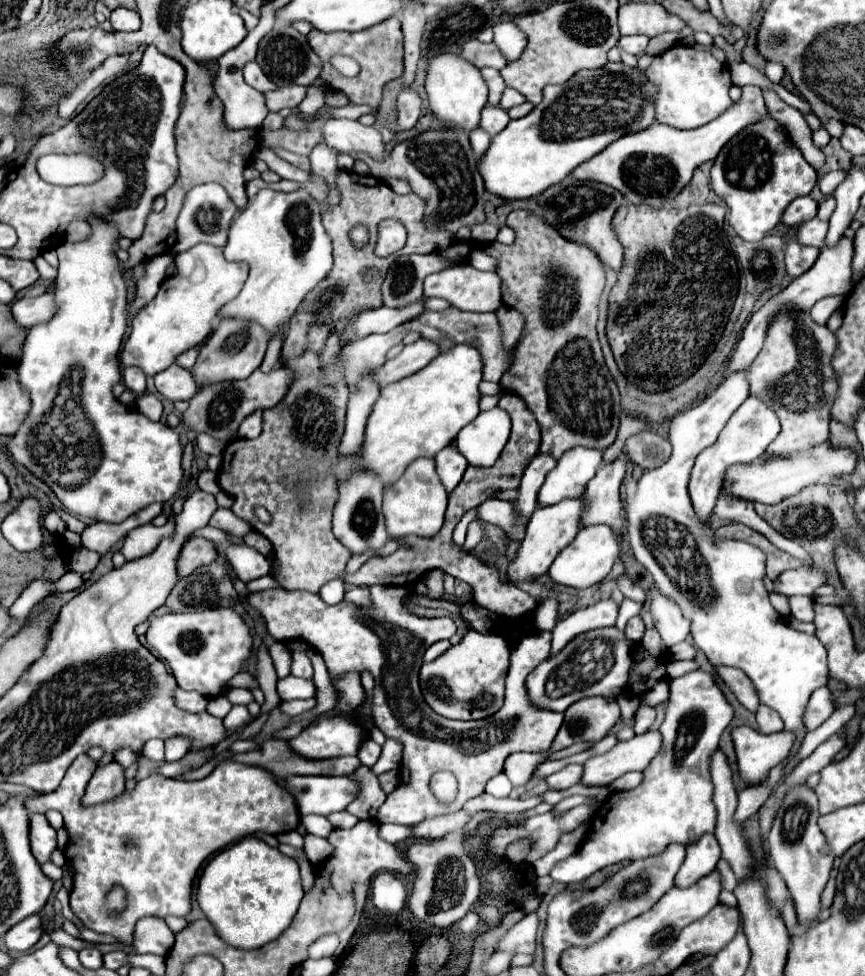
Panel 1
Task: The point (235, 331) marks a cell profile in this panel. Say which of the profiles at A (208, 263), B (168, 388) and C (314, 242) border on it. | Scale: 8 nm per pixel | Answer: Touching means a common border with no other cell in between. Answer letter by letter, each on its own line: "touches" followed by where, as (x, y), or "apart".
A: touches (210, 334)
B: touches (195, 378)
C: touches (249, 319)

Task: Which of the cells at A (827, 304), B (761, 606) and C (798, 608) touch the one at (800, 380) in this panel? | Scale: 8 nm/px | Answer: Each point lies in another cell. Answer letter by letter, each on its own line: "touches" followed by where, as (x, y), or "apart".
A: touches (816, 320)
B: touches (747, 383)
C: apart

